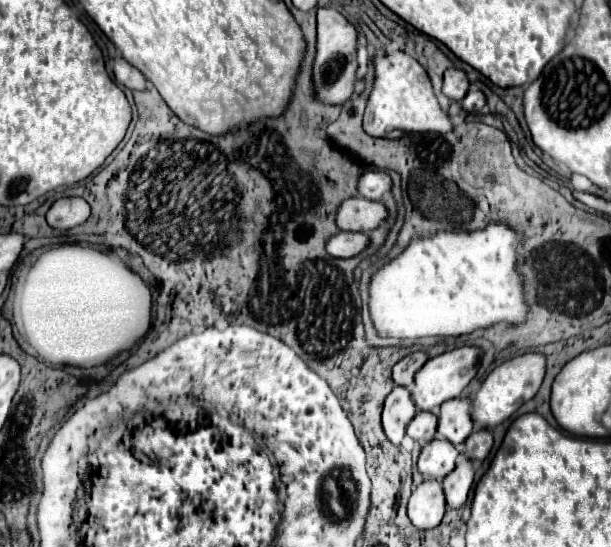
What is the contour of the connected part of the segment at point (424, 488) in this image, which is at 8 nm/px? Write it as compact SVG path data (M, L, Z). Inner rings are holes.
M424 480L410 496L408 518L418 530L432 530L440 524L446 512L440 480Z

